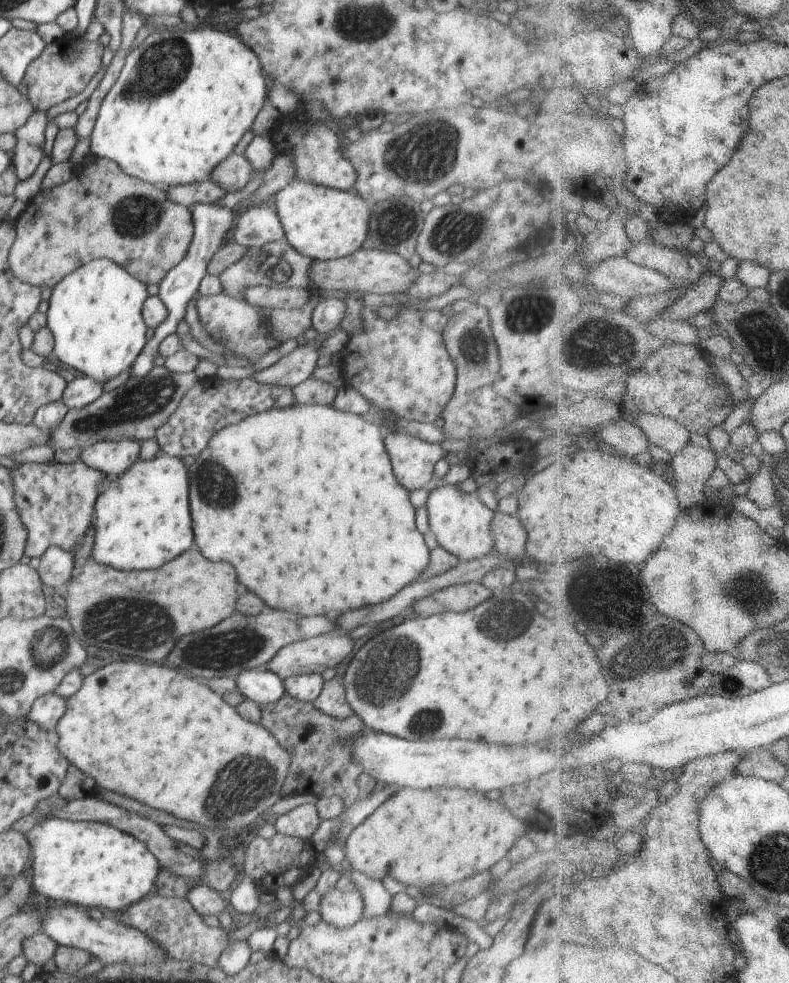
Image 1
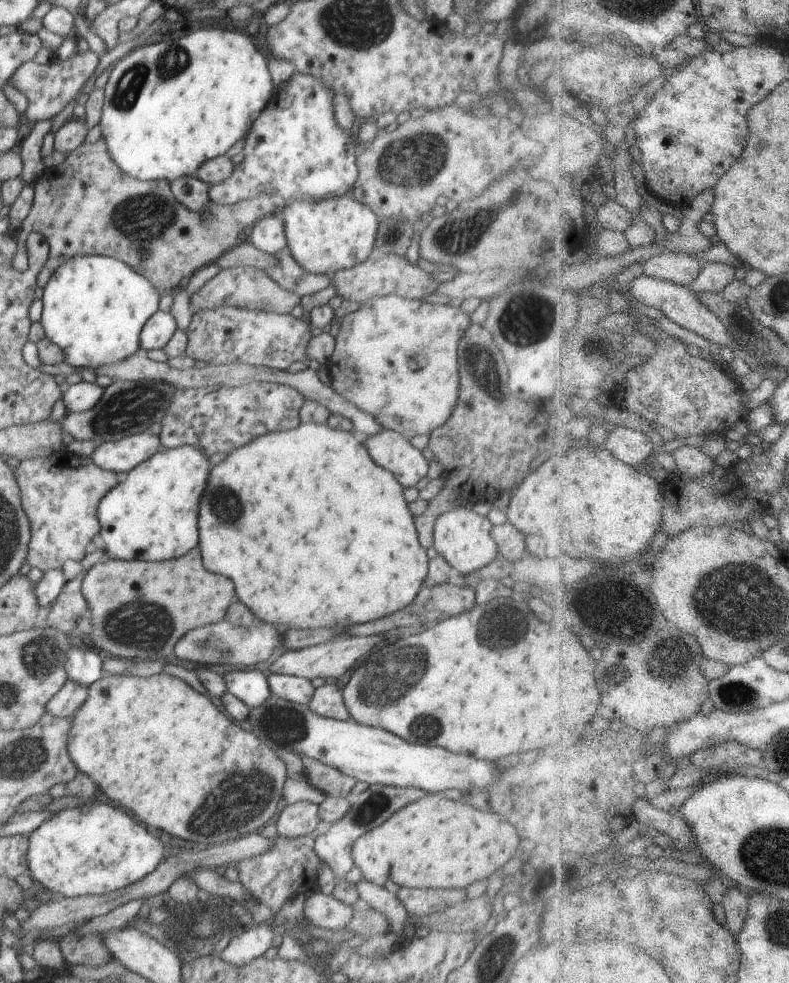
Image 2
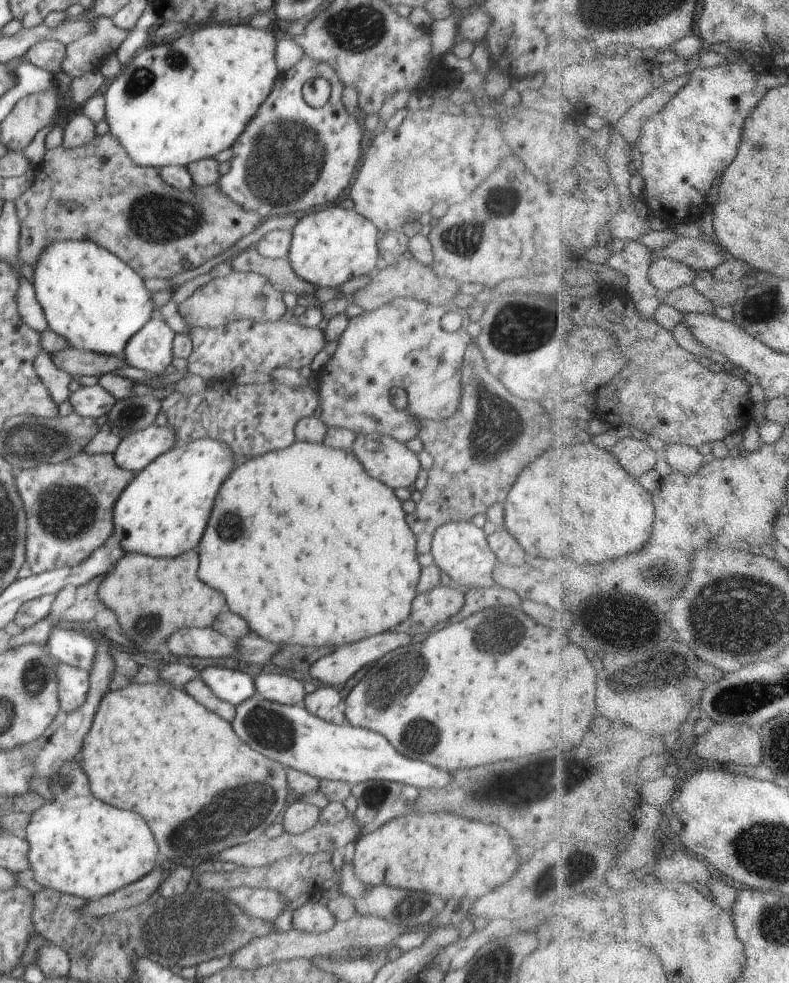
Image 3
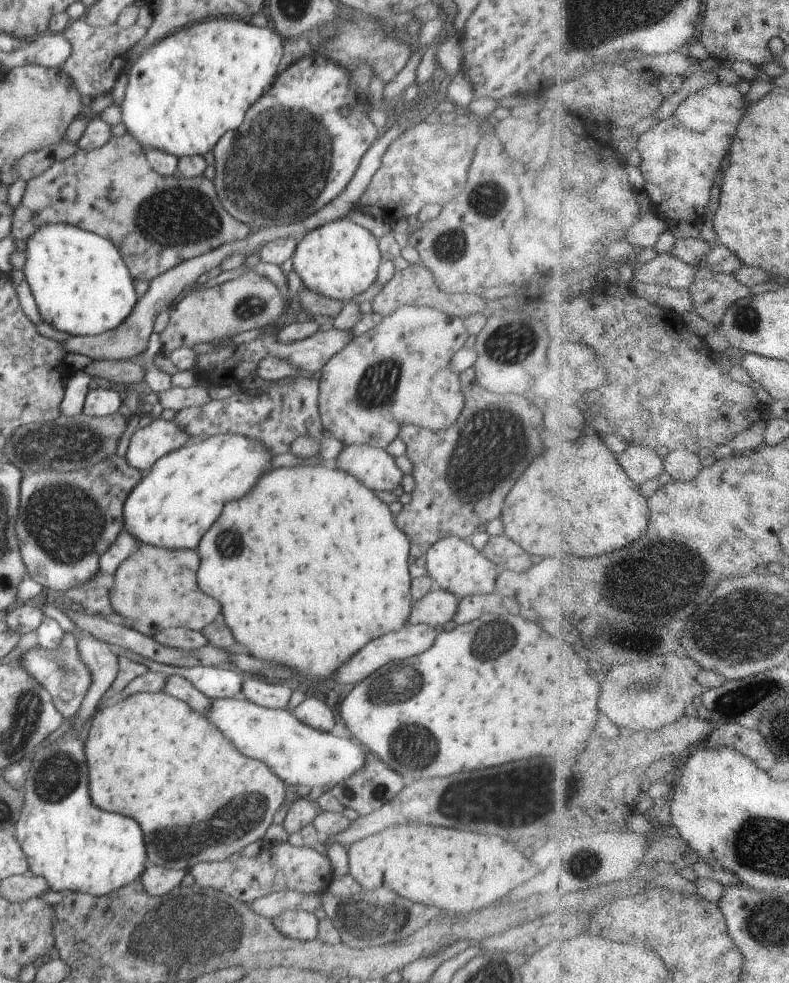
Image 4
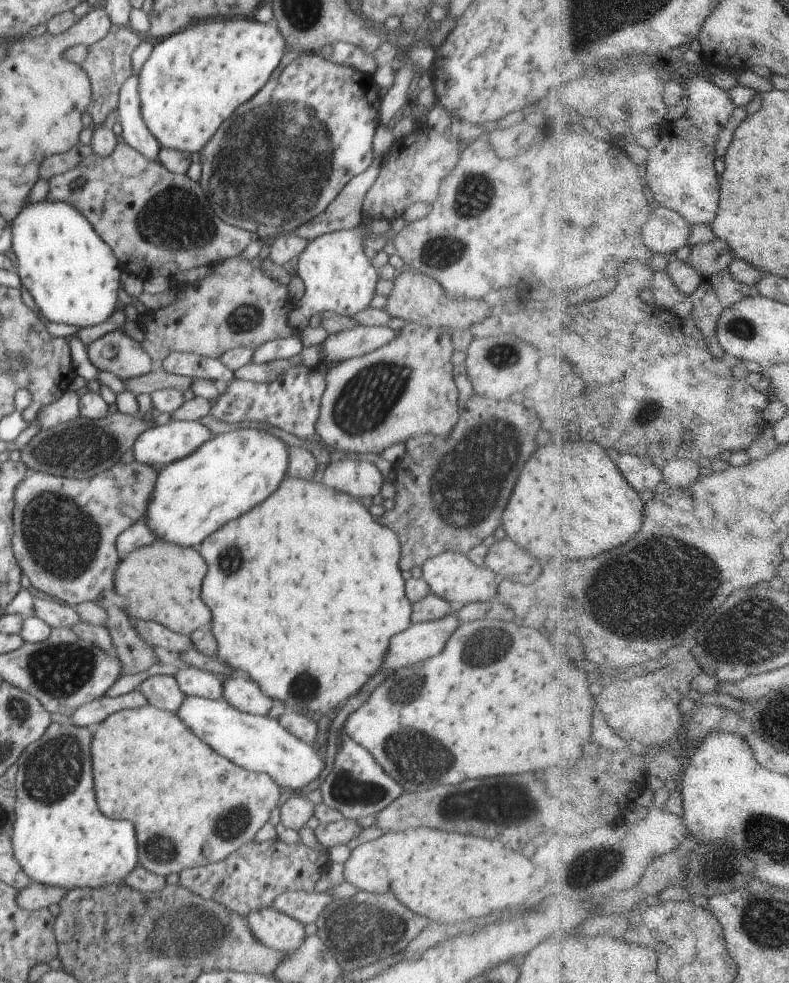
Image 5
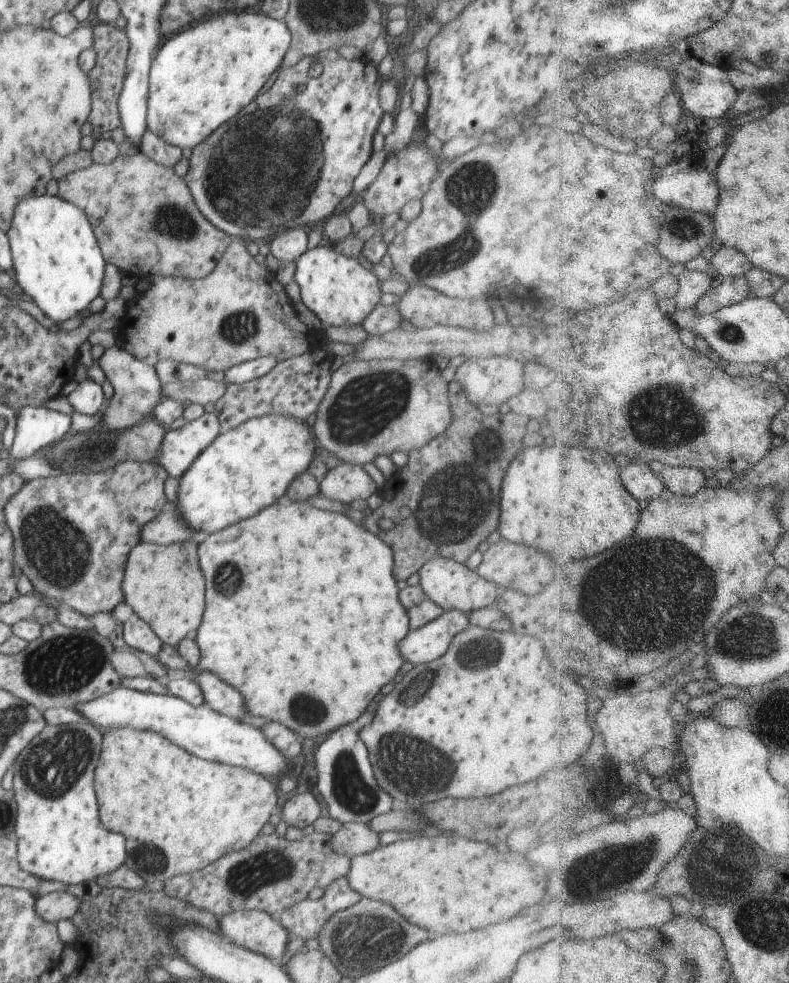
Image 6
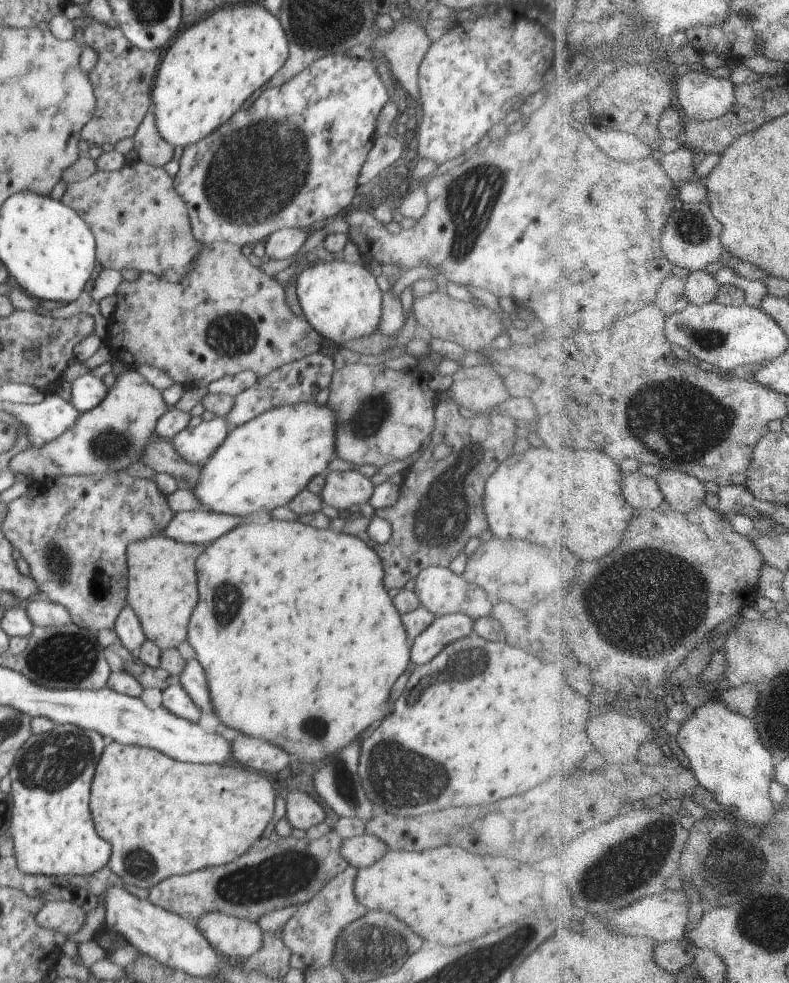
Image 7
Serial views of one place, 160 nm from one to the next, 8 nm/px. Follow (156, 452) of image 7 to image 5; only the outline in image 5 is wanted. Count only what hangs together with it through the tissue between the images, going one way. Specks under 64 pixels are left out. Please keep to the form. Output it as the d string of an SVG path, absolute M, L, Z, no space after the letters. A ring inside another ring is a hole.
M118 411L98 420L80 416L52 428L42 428L22 451L22 461L45 478L90 478L118 463L122 455L133 447L136 439L150 427L152 424L143 418L126 416Z

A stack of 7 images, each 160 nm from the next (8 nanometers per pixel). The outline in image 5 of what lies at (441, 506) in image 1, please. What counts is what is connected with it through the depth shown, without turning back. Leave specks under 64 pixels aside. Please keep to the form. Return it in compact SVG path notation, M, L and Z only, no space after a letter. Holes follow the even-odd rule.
M443 551L426 559L421 566L422 578L426 581L430 593L447 600L455 610L470 603L490 602L496 598L499 578L486 566L476 566L466 555L452 551Z

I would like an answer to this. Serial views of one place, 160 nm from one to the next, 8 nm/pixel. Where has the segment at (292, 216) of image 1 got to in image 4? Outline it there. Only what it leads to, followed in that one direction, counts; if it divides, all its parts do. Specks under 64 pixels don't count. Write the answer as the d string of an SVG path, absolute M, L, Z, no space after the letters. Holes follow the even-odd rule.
M349 218L335 220L309 232L297 243L293 254L293 270L298 273L306 289L311 290L314 294L339 300L340 302L350 302L354 296L362 294L370 286L374 285L378 265L382 260L377 239L370 233L368 228L354 223Z

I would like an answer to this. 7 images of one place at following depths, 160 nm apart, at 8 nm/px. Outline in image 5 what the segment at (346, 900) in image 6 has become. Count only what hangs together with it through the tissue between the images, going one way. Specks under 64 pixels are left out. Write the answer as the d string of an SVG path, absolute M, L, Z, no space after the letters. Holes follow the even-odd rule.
M328 890L317 893L308 891L286 891L275 898L273 908L291 916L304 926L313 926L319 914L336 900Z

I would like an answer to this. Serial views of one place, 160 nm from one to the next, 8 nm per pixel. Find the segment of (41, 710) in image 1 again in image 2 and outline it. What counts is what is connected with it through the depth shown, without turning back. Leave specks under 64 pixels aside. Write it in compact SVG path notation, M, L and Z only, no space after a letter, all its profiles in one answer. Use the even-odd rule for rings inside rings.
M67 679L66 684L46 704L46 712L57 717L72 717L87 698L87 686Z

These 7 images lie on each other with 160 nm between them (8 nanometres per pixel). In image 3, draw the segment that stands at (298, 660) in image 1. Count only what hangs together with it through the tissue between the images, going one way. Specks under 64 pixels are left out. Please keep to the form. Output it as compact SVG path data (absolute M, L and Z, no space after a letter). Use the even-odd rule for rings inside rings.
M386 631L382 634L372 635L358 642L338 647L331 654L328 653L327 656L321 657L311 665L307 675L315 682L338 688L344 685L349 678L352 678L358 670L364 668L366 664L376 662L376 660L380 660L380 658L386 656L388 652L392 652L396 648L405 647L415 642L416 639L408 633L396 631Z

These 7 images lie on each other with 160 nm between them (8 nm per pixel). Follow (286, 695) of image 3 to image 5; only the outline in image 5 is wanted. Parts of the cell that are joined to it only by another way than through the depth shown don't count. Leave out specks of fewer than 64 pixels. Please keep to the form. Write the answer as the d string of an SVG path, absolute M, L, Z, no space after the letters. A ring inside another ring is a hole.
M234 674L225 677L222 683L222 697L230 706L251 715L266 715L275 702L259 689L248 676Z

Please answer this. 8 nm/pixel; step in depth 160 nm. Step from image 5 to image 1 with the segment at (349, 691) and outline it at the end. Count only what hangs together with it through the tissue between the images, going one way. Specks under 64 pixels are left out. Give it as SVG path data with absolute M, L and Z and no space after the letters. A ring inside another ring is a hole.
M297 401L286 408L270 408L258 414L242 418L236 424L230 424L218 430L208 446L194 458L194 463L187 467L190 513L194 516L194 540L200 552L214 562L228 562L236 568L240 584L244 584L252 594L264 600L266 606L280 610L290 610L300 616L330 616L335 619L344 613L382 604L404 586L421 579L422 572L430 565L430 551L424 541L424 535L416 526L416 510L410 502L409 492L396 480L390 456L384 446L384 429L365 416L337 410L324 404L298 404Z

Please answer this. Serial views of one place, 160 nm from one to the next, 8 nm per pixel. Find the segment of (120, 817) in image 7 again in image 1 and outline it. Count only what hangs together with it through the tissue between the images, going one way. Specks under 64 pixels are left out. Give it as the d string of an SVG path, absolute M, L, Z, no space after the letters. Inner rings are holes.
M121 660L107 664L84 678L80 689L67 698L64 716L58 720L57 728L54 730L59 737L58 751L69 762L69 765L76 766L77 770L88 774L99 789L106 789L133 798L146 806L161 810L166 814L172 814L172 816L182 820L196 822L196 824L206 826L210 830L217 829L232 816L236 816L247 809L255 808L262 798L266 798L272 793L281 794L280 788L282 789L282 784L284 784L288 774L291 757L278 743L277 738L270 734L266 728L263 728L260 723L252 723L244 719L234 706L222 698L222 694L214 694L208 686L204 686L203 680L200 682L197 678L188 678L188 676L180 674L174 668L152 664L152 662Z

